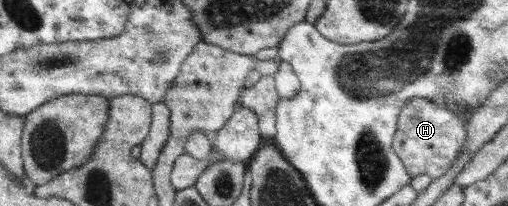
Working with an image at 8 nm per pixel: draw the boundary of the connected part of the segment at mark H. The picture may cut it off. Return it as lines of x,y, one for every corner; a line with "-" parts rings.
411,98
402,107
392,149
412,177
428,175
432,180
446,174
465,146
468,135
466,124
440,102
425,98

